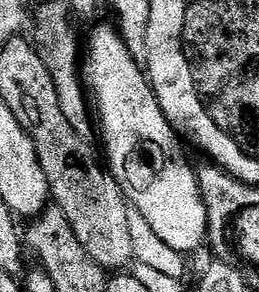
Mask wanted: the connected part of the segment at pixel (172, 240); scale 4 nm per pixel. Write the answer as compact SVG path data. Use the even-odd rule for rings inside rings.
M101 26L90 36L89 55L83 58L83 78L92 101L93 98L97 101L95 118L105 141L107 170L126 203L137 209L136 217L147 220L151 232L167 248L189 256L207 242L209 221L205 197L197 183L194 163L189 163L181 147L178 131L161 110L139 62L138 66L124 40L111 27Z

